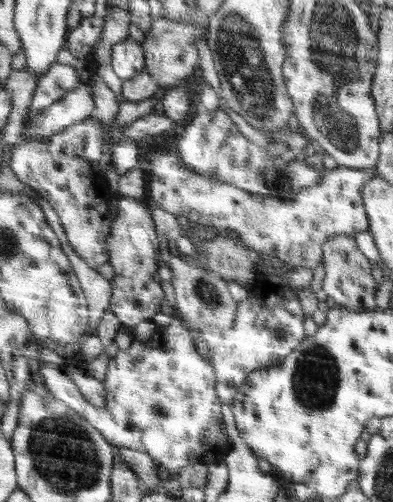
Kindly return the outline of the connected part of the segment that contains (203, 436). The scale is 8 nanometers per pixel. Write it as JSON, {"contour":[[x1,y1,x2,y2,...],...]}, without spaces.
{"contour":[[173,319,170,326,158,328,148,344,133,342,128,349,118,352,109,359,104,379,106,406,96,408,83,397,74,382,55,364,46,363,39,368,40,376,52,397,66,403,85,422,100,431,109,443,138,452,148,453,158,464,171,474,176,474,188,465,204,461,218,463,224,461,231,449,228,433,221,412,221,402,215,391,215,372,195,348,195,340,181,320]]}

